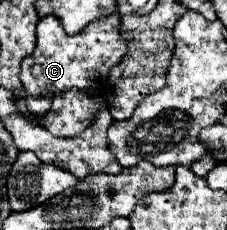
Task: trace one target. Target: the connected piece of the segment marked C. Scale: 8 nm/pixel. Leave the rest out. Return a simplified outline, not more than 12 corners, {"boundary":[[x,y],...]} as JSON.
{"boundary":[[119,16],[67,36],[37,24],[19,78],[33,98],[99,88],[127,44]]}

